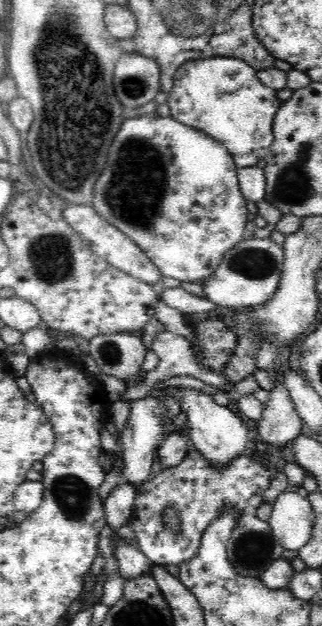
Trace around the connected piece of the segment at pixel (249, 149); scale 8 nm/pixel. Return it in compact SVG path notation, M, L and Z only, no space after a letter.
M232 56L188 60L174 74L167 105L170 116L184 125L205 132L226 147L238 168L263 164L274 141L272 121L283 105L278 93L258 78L258 70Z

